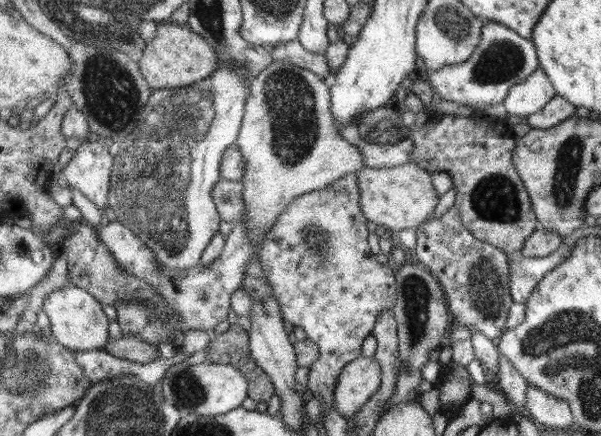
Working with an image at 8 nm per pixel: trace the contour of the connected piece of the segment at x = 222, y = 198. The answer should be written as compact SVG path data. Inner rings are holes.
M221 179L215 182L211 195L221 220L239 222L245 216L245 199L241 197L243 183Z

